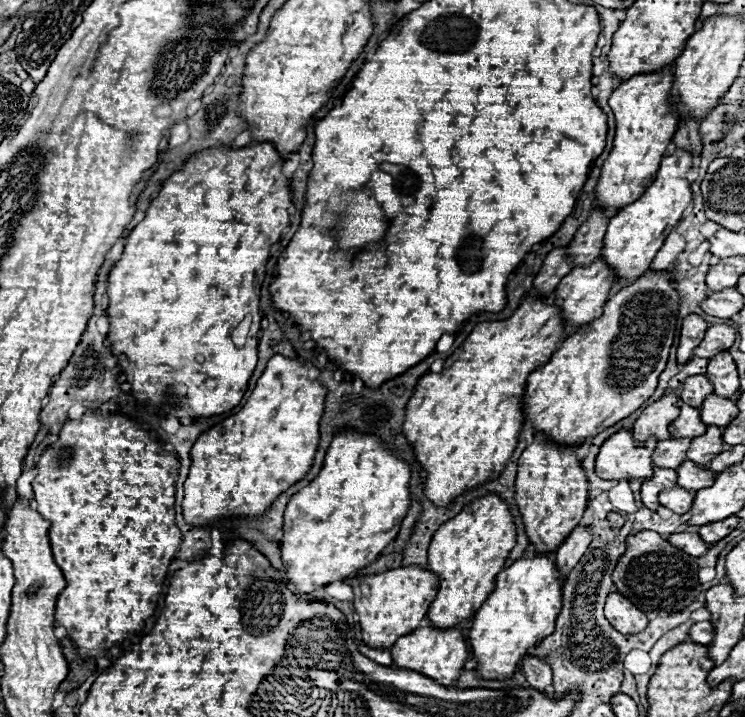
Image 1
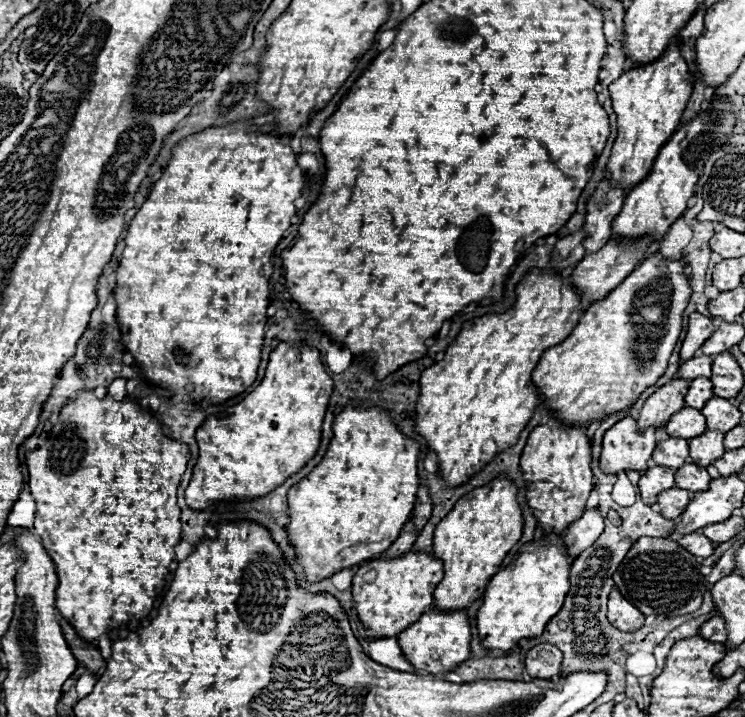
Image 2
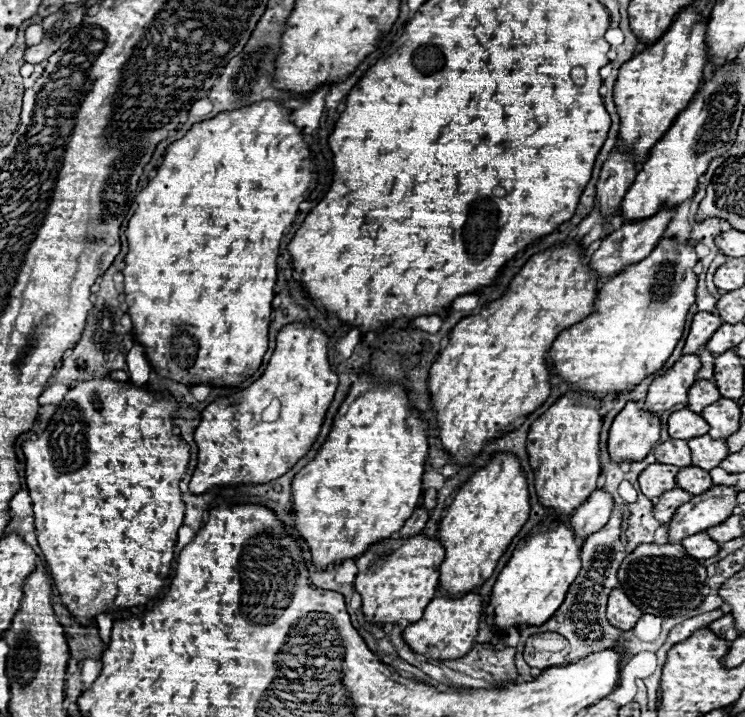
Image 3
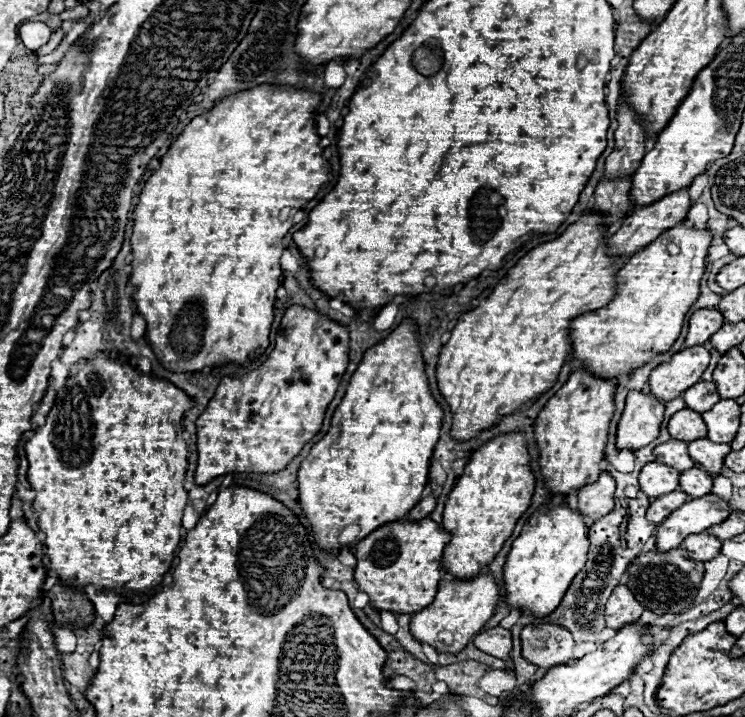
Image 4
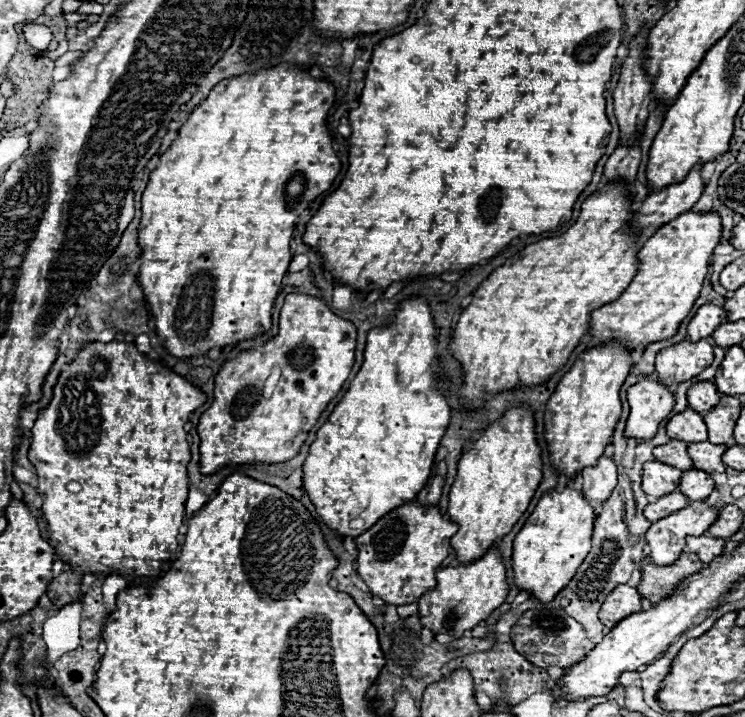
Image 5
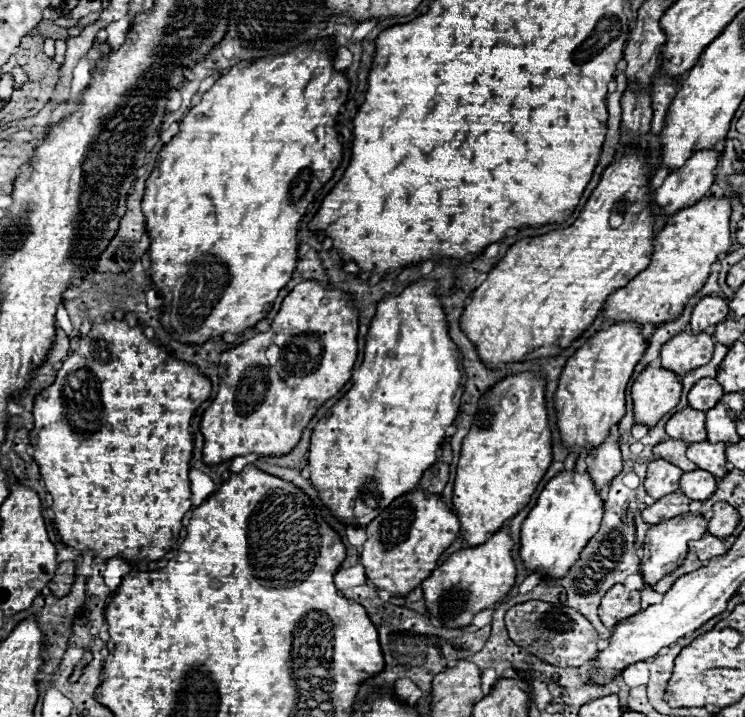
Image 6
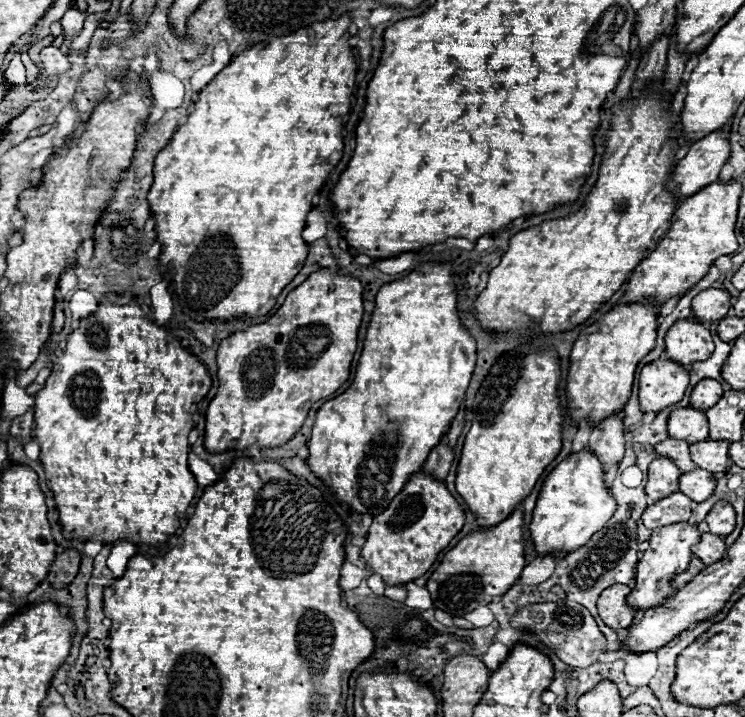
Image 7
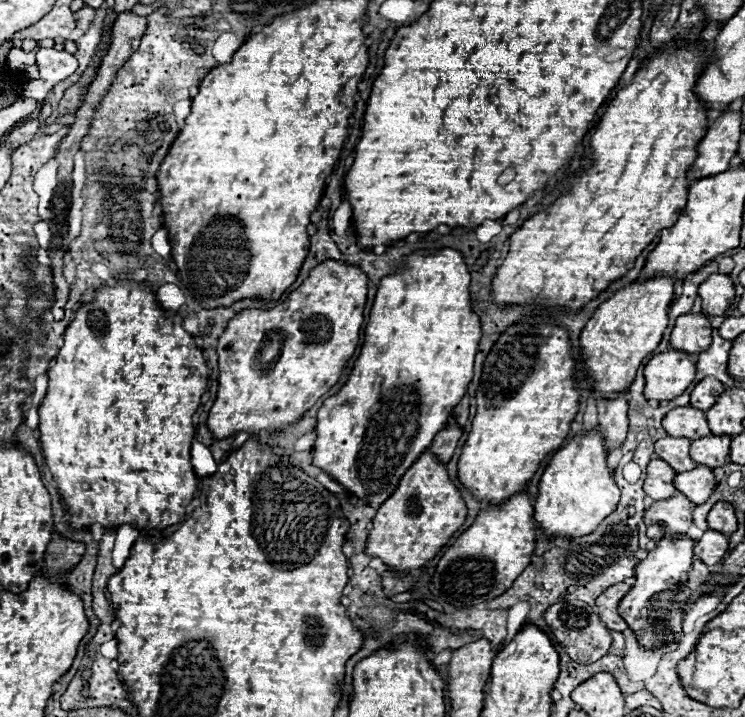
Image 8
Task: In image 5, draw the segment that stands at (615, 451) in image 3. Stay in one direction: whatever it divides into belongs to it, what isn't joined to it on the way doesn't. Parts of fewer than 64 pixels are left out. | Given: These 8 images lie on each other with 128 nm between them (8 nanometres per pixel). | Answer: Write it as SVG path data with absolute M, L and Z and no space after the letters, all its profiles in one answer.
M652 374L628 388L628 404L630 414L626 420L624 438L646 442L656 436L658 424L672 412L674 396Z

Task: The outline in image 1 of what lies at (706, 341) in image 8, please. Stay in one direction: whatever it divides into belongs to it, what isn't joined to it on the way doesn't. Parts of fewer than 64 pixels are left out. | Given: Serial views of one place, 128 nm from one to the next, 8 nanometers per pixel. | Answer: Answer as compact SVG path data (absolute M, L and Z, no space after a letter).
M668 394L662 396L660 400L656 400L654 404L650 404L636 420L634 428L632 428L632 436L638 442L648 440L650 436L654 436L656 440L668 440L670 432L668 426L678 418L678 396L676 394Z

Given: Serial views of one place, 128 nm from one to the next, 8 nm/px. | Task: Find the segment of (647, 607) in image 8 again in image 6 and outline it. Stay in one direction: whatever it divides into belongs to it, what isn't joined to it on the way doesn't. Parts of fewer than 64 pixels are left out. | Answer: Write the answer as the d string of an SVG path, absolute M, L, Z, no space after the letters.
M680 514L668 522L660 522L654 524L646 538L644 538L644 556L642 556L642 574L646 584L658 582L660 578L664 578L664 574L670 574L672 570L676 570L676 566L680 566L680 562L684 562L686 552L688 552L688 542L690 540L698 540L704 536L704 532L708 530L708 520L702 514Z

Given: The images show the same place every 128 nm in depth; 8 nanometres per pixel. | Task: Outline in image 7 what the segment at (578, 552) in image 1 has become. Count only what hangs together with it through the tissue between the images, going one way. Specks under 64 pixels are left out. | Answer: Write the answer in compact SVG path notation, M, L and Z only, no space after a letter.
M614 414L606 420L602 420L590 436L590 450L600 460L604 472L610 470L610 466L620 464L624 456L624 426L620 414Z

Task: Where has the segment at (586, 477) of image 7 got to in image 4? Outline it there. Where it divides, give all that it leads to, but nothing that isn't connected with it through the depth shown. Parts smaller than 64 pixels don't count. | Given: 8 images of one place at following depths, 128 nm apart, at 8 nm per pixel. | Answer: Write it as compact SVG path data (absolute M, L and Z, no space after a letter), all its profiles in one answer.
M548 504L544 508L550 510L542 510L536 524L532 526L526 522L522 534L514 540L502 574L506 588L504 602L508 608L530 612L536 618L544 618L558 608L570 582L578 570L584 568L588 552L588 528L584 526L584 518L576 510L570 510L566 504Z

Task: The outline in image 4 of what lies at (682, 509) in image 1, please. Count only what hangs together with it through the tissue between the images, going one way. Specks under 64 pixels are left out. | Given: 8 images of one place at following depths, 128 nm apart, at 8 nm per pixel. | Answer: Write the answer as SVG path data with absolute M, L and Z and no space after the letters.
M674 490L672 494L664 494L650 504L646 518L654 524L662 524L668 518L668 514L672 514L684 502L688 502L688 494L684 494L682 490Z

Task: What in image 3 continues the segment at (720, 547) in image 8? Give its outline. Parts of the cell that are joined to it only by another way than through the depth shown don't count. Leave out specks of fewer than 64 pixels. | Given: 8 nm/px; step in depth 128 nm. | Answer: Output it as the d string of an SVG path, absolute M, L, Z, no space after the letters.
M706 532L692 534L692 536L684 538L680 544L682 544L682 546L686 548L686 552L688 552L690 556L694 556L696 560L712 558L712 556L716 556L718 550L720 550L720 544L718 544L718 542L712 542L712 538L708 538Z

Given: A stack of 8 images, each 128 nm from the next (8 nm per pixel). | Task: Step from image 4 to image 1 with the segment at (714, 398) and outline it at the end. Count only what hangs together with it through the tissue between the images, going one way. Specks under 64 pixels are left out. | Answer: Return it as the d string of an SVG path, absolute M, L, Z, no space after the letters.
M698 374L698 376L690 376L684 384L682 384L682 390L680 390L680 400L688 406L694 406L694 408L700 408L704 398L708 394L712 394L712 384L708 382L706 376Z

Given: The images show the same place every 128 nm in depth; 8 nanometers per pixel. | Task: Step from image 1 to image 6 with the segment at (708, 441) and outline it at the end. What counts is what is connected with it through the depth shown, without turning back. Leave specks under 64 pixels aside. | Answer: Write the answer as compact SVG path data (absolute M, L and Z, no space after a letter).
M698 442L696 446L688 446L686 456L700 468L716 478L722 478L726 470L726 444L710 444L710 442Z

